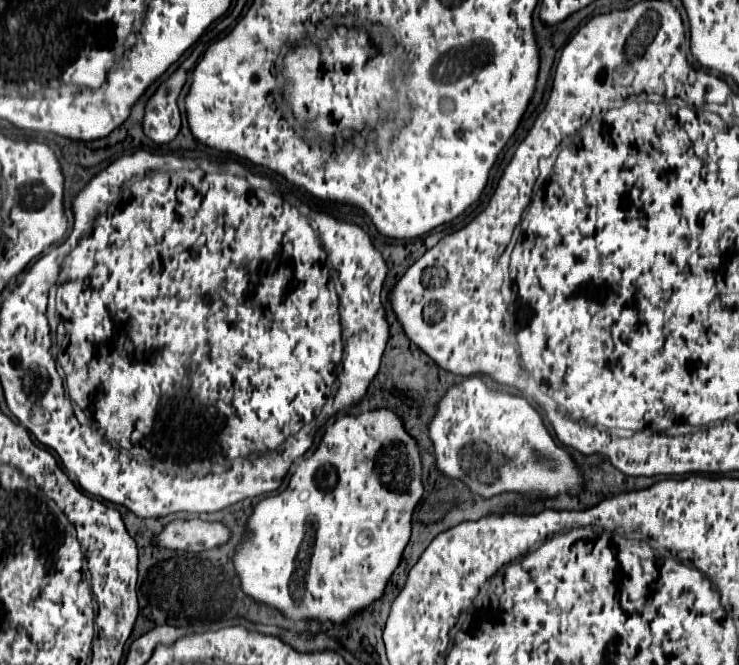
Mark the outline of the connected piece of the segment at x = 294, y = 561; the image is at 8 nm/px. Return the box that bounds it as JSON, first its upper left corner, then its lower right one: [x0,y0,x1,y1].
[233,409,421,623]

